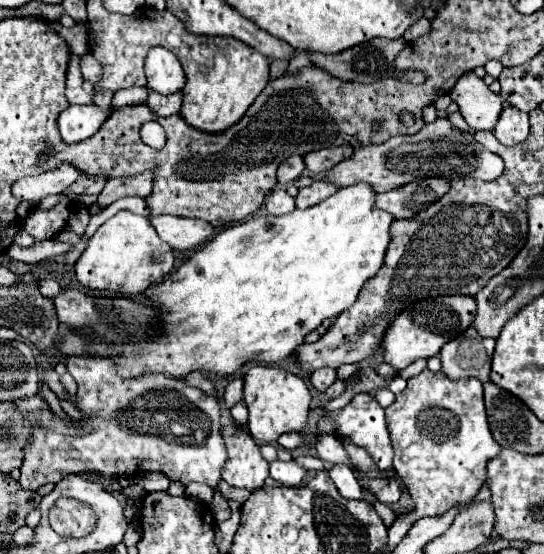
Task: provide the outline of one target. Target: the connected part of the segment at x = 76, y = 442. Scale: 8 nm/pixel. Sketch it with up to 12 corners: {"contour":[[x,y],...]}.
{"contour":[[70,356],[76,408],[38,394],[20,486],[86,470],[216,488],[216,398]]}

